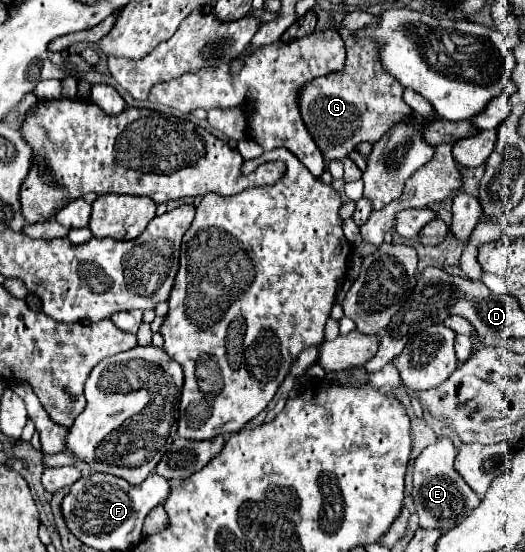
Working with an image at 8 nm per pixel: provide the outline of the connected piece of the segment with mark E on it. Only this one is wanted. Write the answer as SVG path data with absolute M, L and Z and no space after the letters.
M439 437L433 445L425 447L421 455L415 459L413 465L413 489L411 497L417 505L419 515L419 527L423 529L453 529L459 525L481 501L471 491L471 487L461 479L461 475L455 471L455 445L449 437Z

